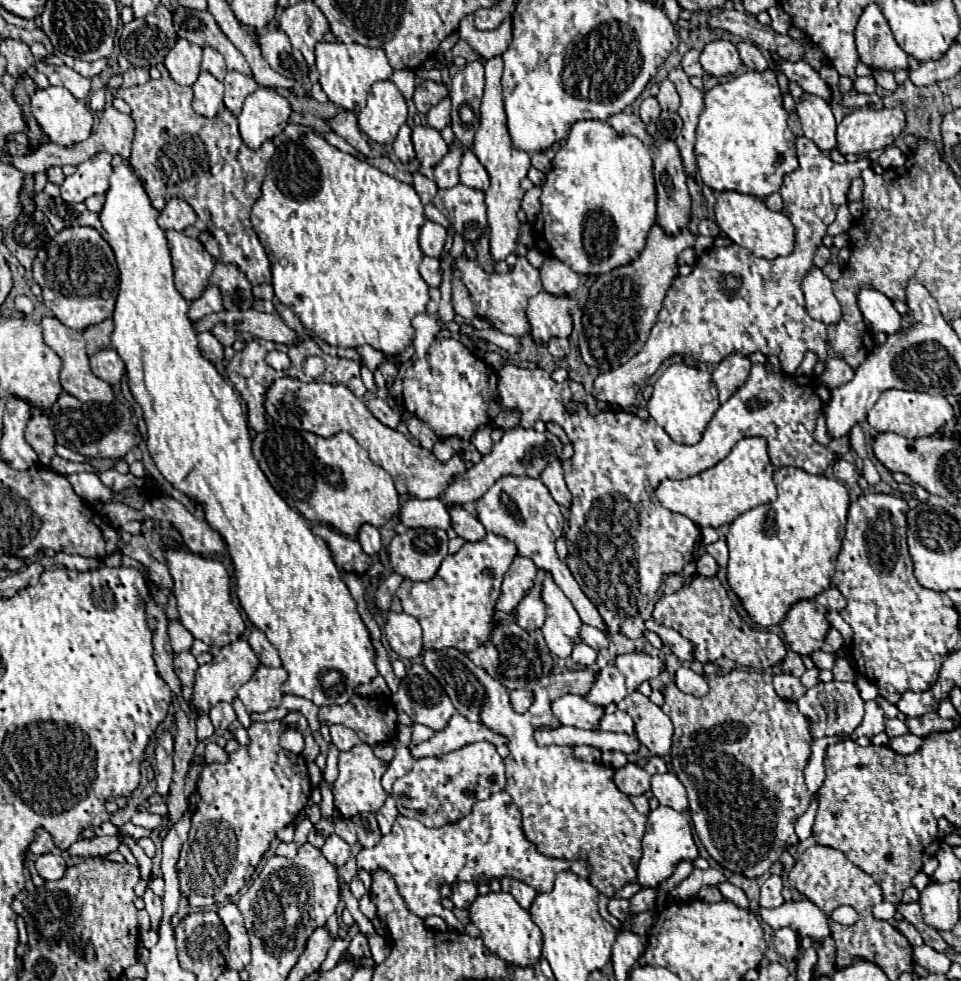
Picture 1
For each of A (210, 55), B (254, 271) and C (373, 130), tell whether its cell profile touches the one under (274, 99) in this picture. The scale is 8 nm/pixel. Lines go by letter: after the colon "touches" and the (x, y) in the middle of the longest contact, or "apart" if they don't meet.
A: apart
B: touches (243, 140)
C: apart

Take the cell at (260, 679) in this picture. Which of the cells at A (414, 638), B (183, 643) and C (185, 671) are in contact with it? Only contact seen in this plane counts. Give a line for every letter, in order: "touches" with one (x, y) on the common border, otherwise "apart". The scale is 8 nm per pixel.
A: apart
B: apart
C: apart

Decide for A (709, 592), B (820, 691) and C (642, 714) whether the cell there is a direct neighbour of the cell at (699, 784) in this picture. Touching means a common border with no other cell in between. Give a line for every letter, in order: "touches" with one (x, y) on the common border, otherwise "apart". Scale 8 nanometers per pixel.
A: touches (756, 669)
B: touches (805, 719)
C: touches (671, 736)

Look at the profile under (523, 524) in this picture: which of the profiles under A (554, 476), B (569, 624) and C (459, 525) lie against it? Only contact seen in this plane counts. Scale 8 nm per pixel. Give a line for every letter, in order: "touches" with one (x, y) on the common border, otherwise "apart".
A: touches (548, 491)
B: touches (565, 596)
C: touches (481, 524)

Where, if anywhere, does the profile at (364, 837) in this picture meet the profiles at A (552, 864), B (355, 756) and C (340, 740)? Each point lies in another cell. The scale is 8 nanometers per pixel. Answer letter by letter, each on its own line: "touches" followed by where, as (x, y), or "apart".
A: touches (375, 844)
B: touches (361, 812)
C: apart

